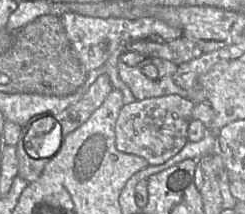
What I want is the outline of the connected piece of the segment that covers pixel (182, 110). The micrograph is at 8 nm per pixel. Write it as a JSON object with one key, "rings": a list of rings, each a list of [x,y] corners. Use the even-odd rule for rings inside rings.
{"rings":[[[179,95],[149,98],[124,105],[115,124],[115,145],[118,151],[145,159],[149,166],[158,166],[175,156],[188,142],[187,131],[194,104]]]}

